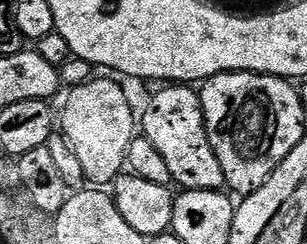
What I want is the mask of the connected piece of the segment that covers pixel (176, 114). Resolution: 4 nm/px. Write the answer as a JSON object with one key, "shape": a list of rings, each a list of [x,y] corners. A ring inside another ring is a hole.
{"shape":[[[167,84],[152,96],[141,110],[141,134],[161,152],[171,173],[172,183],[183,190],[218,190],[226,187],[221,160],[209,144],[198,93],[187,84]]]}

